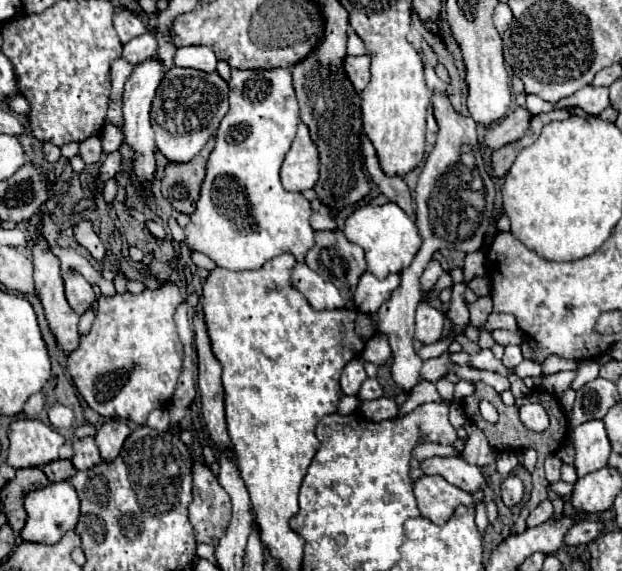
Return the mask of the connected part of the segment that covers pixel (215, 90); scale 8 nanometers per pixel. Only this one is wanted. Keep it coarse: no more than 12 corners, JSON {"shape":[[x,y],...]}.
{"shape":[[167,70],[151,106],[157,150],[193,160],[227,114],[217,72]]}

